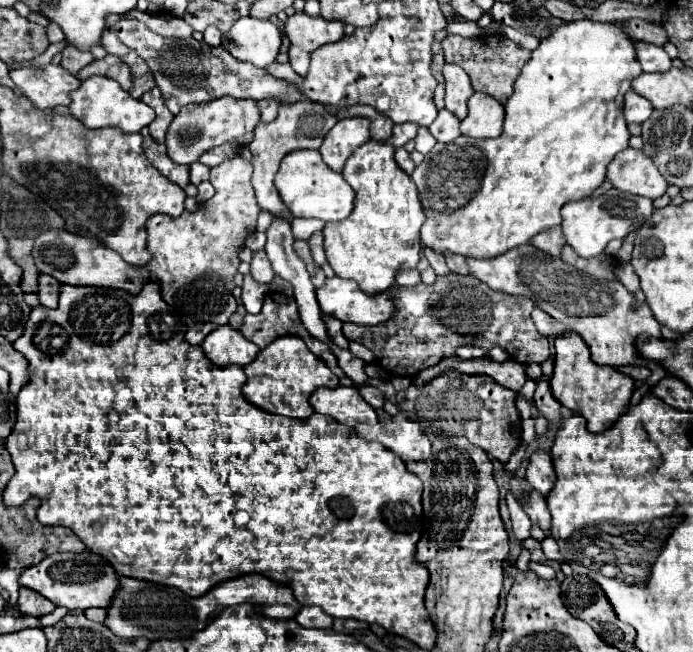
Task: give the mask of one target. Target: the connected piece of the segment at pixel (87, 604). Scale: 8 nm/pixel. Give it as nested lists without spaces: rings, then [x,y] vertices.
[[[83,550],[79,554],[51,554],[41,564],[25,568],[19,584],[27,586],[41,596],[49,598],[55,606],[65,606],[69,610],[87,610],[87,608],[109,608],[113,592],[117,592],[117,572],[99,554]]]

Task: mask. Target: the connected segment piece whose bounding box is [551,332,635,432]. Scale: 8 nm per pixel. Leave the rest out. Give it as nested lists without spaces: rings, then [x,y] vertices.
[[[565,332],[555,340],[555,368],[551,376],[553,396],[571,412],[581,414],[589,422],[589,432],[601,432],[617,422],[629,408],[635,380],[613,366],[601,366],[591,360],[585,340],[577,332]]]

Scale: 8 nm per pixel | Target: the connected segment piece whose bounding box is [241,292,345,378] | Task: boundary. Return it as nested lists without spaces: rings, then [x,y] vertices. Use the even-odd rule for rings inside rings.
[[[271,292],[271,294],[265,298],[263,310],[261,310],[259,314],[247,314],[247,316],[245,316],[245,320],[243,320],[243,324],[241,324],[241,334],[243,334],[247,340],[251,340],[253,344],[257,344],[259,348],[269,346],[269,344],[271,344],[275,338],[279,338],[279,336],[287,336],[287,334],[299,336],[299,338],[305,340],[307,348],[309,348],[317,358],[325,360],[325,364],[331,368],[333,374],[337,374],[339,378],[345,376],[345,372],[343,372],[343,370],[339,368],[339,364],[337,364],[337,358],[329,352],[329,346],[323,344],[323,342],[319,342],[317,338],[313,338],[313,336],[303,328],[301,320],[299,320],[299,312],[297,312],[295,300],[293,300],[293,298],[281,298],[281,292]]]

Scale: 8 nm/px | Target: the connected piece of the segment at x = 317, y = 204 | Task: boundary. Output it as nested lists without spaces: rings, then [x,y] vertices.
[[[293,150],[281,160],[281,168],[275,176],[275,186],[281,200],[295,218],[319,218],[323,222],[345,220],[353,210],[355,192],[345,178],[333,172],[317,150]]]

